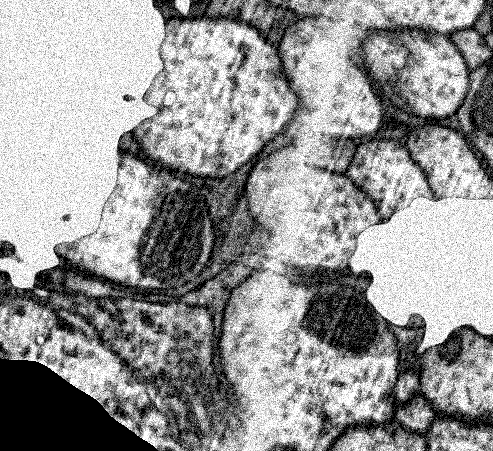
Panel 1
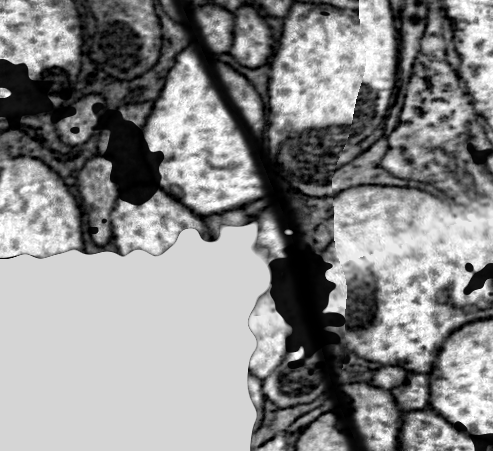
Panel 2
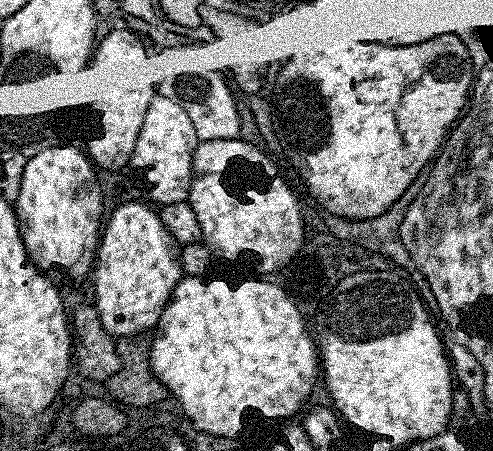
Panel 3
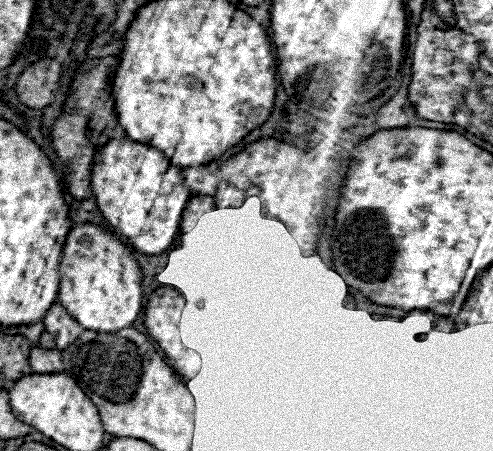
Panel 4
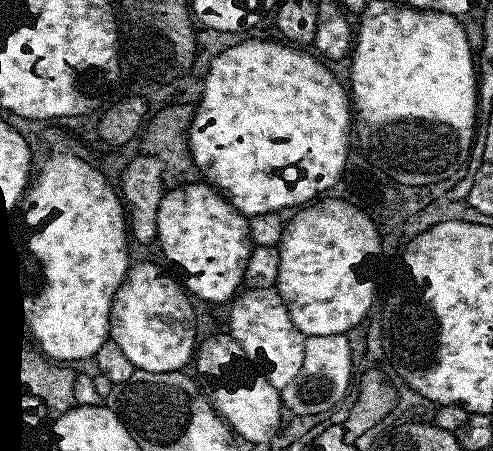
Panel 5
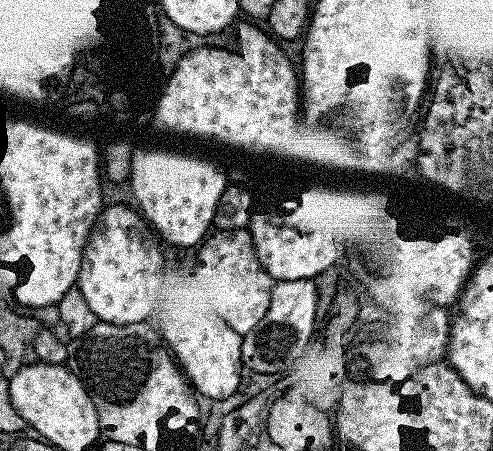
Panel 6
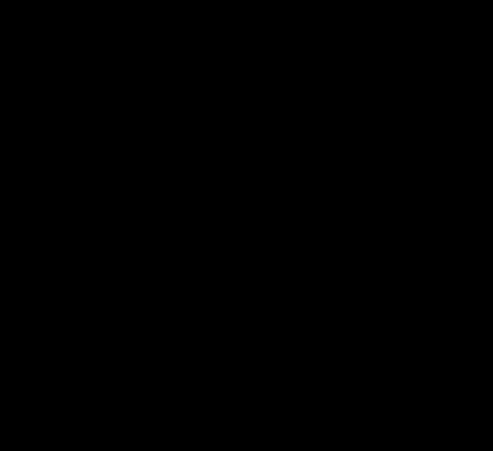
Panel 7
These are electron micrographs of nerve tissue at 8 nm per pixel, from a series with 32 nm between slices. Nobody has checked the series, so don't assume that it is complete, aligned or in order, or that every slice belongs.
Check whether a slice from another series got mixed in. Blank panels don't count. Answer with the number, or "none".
none

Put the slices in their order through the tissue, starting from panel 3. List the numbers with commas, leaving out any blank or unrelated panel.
3, 5, 2, 1, 6, 4

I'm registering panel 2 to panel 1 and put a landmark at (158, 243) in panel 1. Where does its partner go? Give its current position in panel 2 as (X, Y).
(334, 144)

